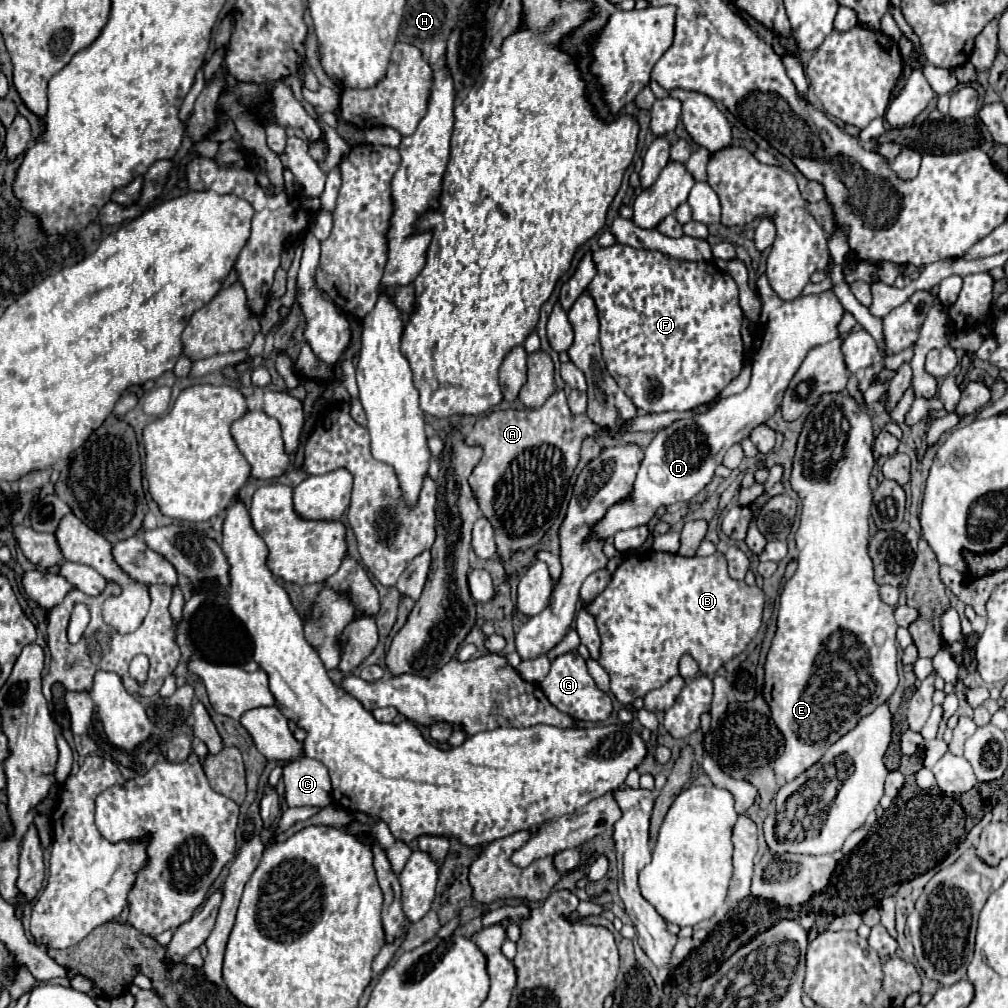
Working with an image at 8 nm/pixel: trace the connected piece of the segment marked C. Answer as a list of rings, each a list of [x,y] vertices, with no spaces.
[[[296,758],[284,764],[284,786],[288,806],[328,806],[330,778],[326,766],[314,758]]]

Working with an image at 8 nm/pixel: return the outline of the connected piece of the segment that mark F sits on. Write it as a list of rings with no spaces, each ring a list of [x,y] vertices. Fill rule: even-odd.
[[[614,244],[594,250],[596,276],[588,292],[592,294],[600,318],[602,356],[610,376],[634,402],[638,410],[684,412],[710,402],[726,388],[744,366],[740,326],[744,314],[738,304],[738,286],[714,262],[680,262],[660,252]]]

